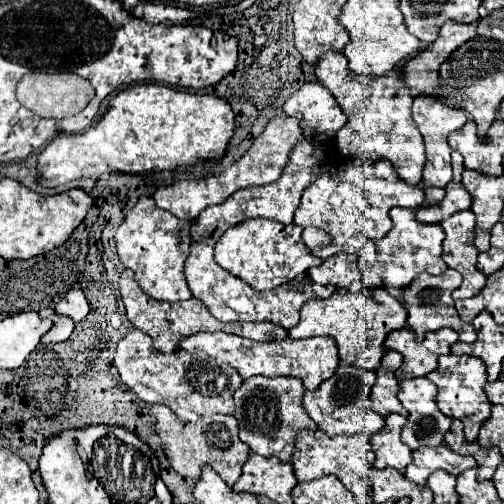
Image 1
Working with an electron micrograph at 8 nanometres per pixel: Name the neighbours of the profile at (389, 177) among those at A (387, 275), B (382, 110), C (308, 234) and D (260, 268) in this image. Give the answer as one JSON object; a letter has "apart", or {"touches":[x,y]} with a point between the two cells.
{"A":{"touches":[390,220]},"B":{"touches":[393,168]},"C":{"touches":[319,228]},"D":{"touches":[316,256]}}

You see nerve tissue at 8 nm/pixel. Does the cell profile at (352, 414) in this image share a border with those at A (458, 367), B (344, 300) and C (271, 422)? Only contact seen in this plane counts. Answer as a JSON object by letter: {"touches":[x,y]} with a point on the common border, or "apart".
{"A":"apart","B":{"touches":[358,367]},"C":{"touches":[306,412]}}

